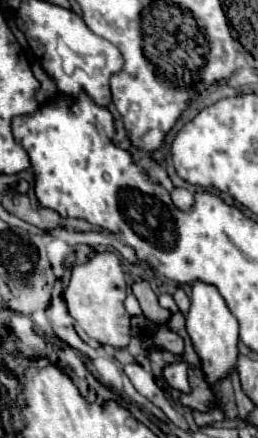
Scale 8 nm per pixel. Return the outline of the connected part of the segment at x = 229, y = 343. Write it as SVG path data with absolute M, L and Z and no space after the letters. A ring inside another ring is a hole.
M195 282L193 294L191 294L191 308L187 314L187 332L191 336L191 342L195 346L195 352L201 358L201 368L205 372L207 382L213 386L215 382L225 380L233 370L235 362L239 358L237 350L237 320L229 312L223 296L217 292L215 286Z

